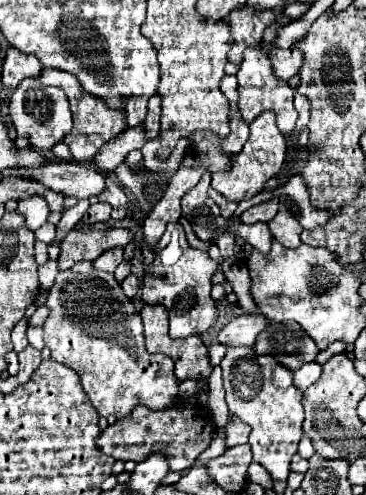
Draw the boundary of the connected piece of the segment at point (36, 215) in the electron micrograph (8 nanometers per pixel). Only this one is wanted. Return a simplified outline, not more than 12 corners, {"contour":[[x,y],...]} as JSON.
{"contour":[[46,198],[20,200],[16,212],[36,230],[50,214]]}

